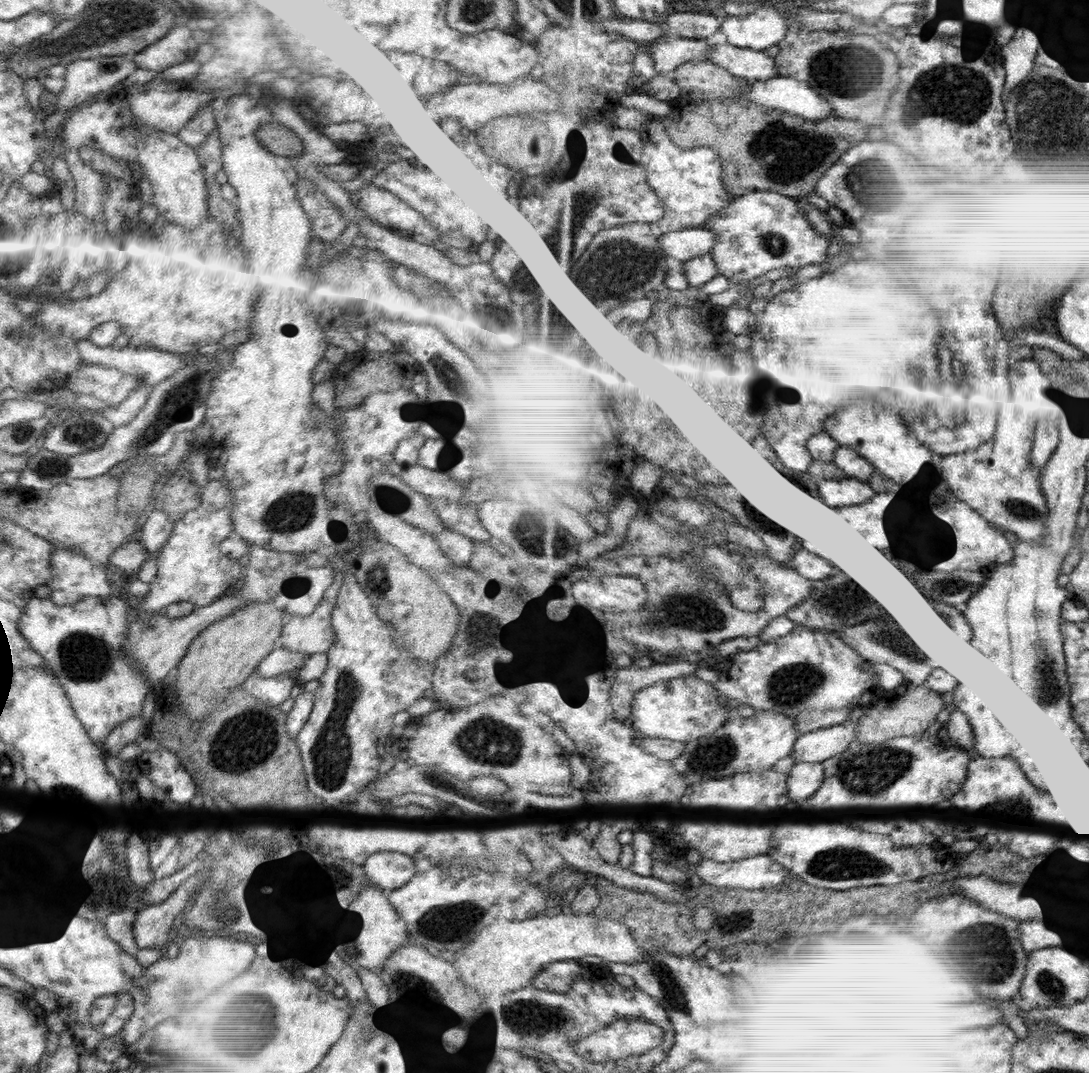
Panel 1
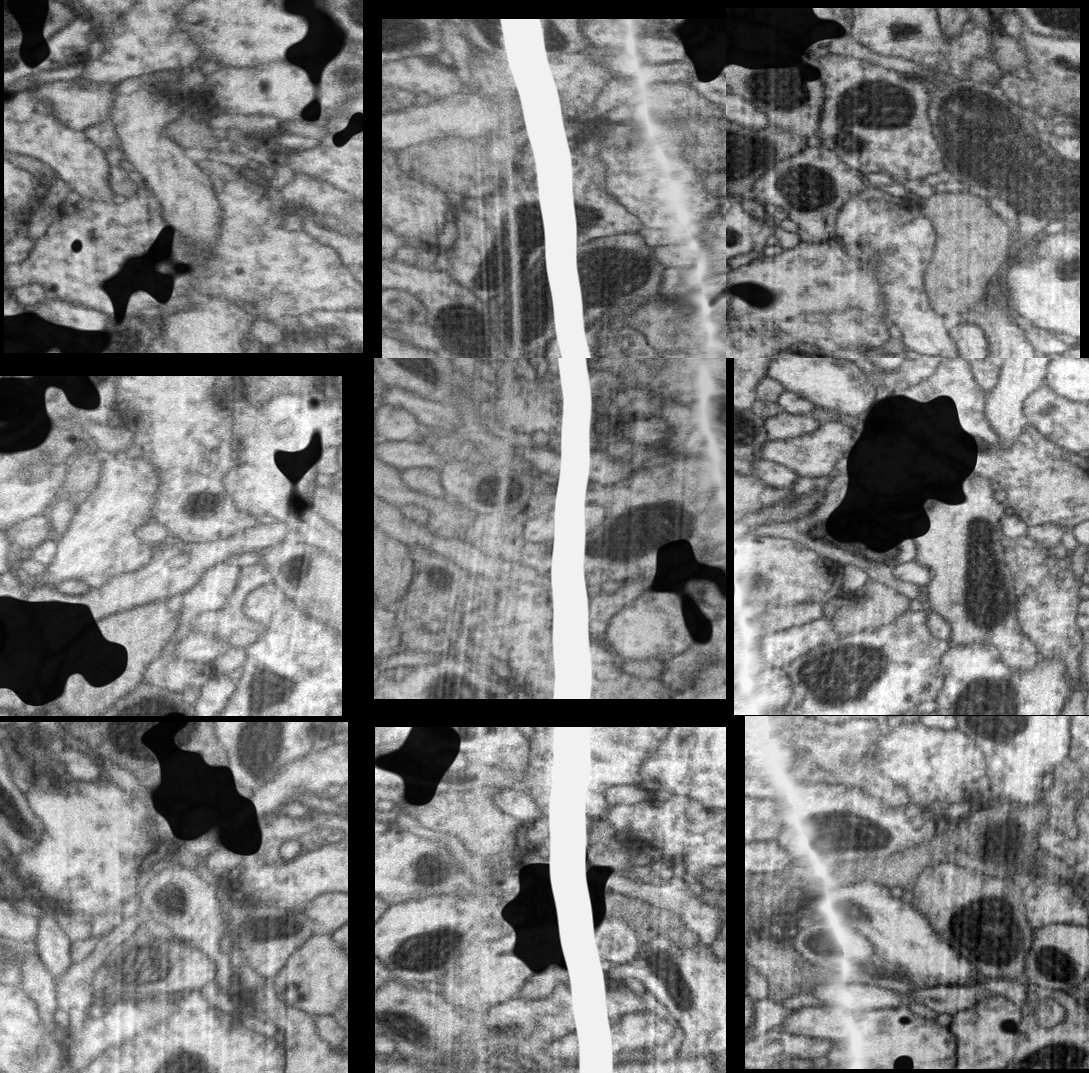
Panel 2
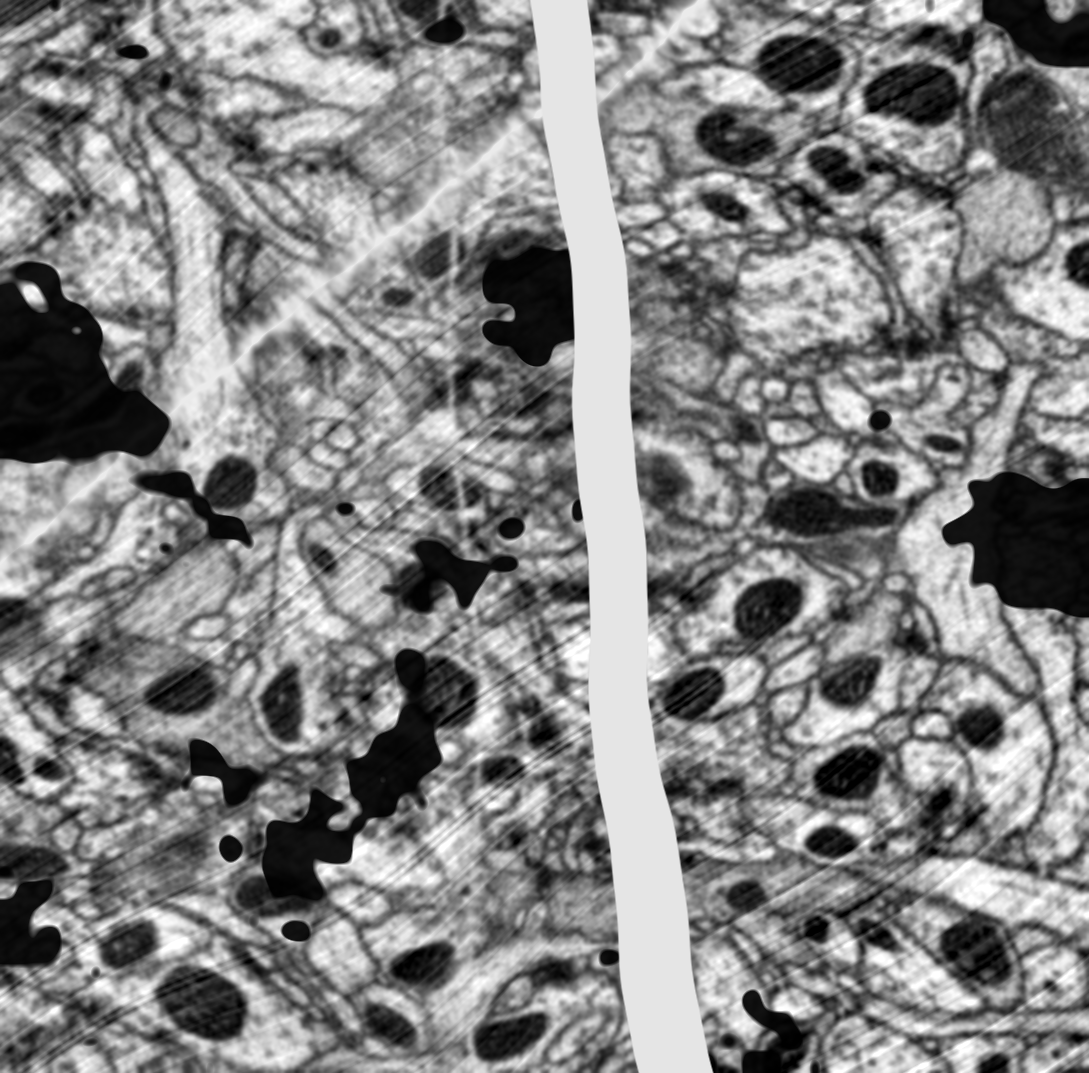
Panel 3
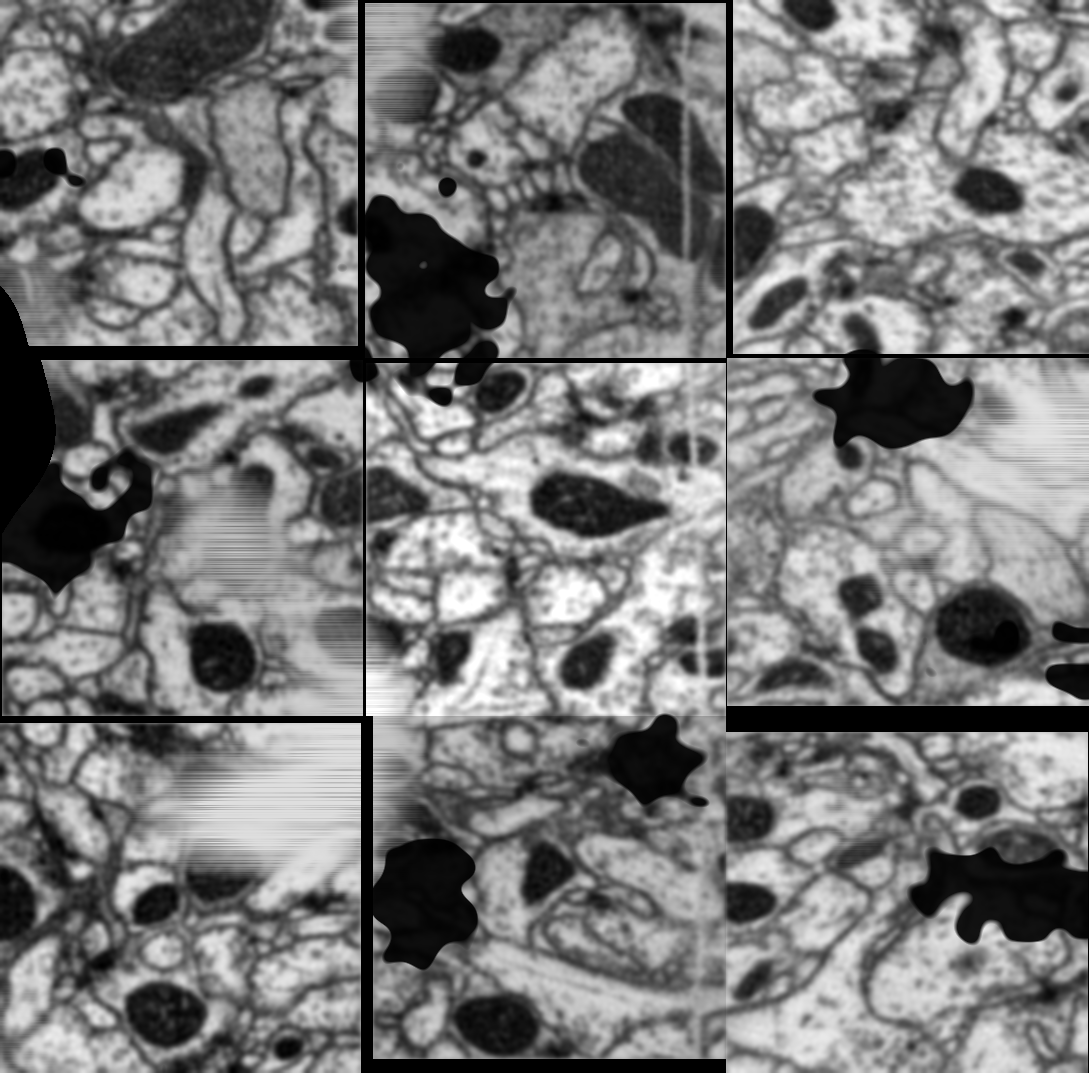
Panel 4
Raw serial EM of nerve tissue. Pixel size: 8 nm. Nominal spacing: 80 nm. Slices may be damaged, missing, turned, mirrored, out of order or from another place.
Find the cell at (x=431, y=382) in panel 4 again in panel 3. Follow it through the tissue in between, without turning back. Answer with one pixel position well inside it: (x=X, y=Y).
(x=781, y=432)

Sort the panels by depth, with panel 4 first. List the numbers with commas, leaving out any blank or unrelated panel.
4, 2, 1, 3

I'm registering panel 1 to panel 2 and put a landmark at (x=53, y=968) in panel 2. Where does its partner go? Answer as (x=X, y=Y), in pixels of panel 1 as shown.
(x=140, y=907)

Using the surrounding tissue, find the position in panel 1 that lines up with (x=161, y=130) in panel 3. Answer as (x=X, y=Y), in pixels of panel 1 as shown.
(x=254, y=142)

